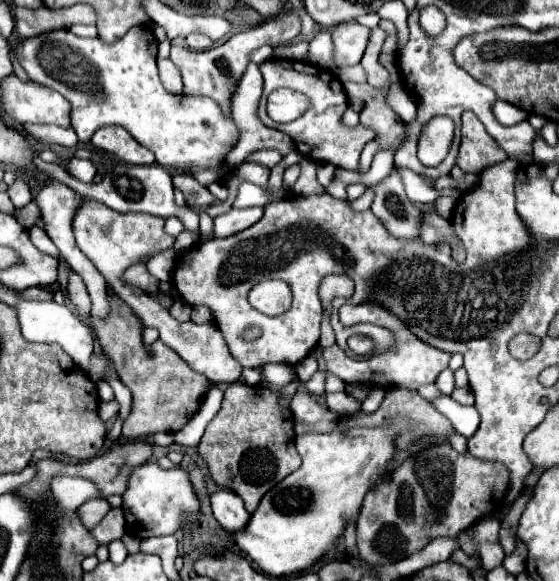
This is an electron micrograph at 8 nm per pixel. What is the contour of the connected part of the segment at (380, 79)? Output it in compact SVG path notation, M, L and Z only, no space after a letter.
M380 27L372 29L372 39L370 39L370 43L366 47L366 55L362 59L362 67L364 67L364 71L368 75L368 83L372 87L388 87L388 83L390 83L388 71L378 63L384 39L386 39L386 31L382 31Z

